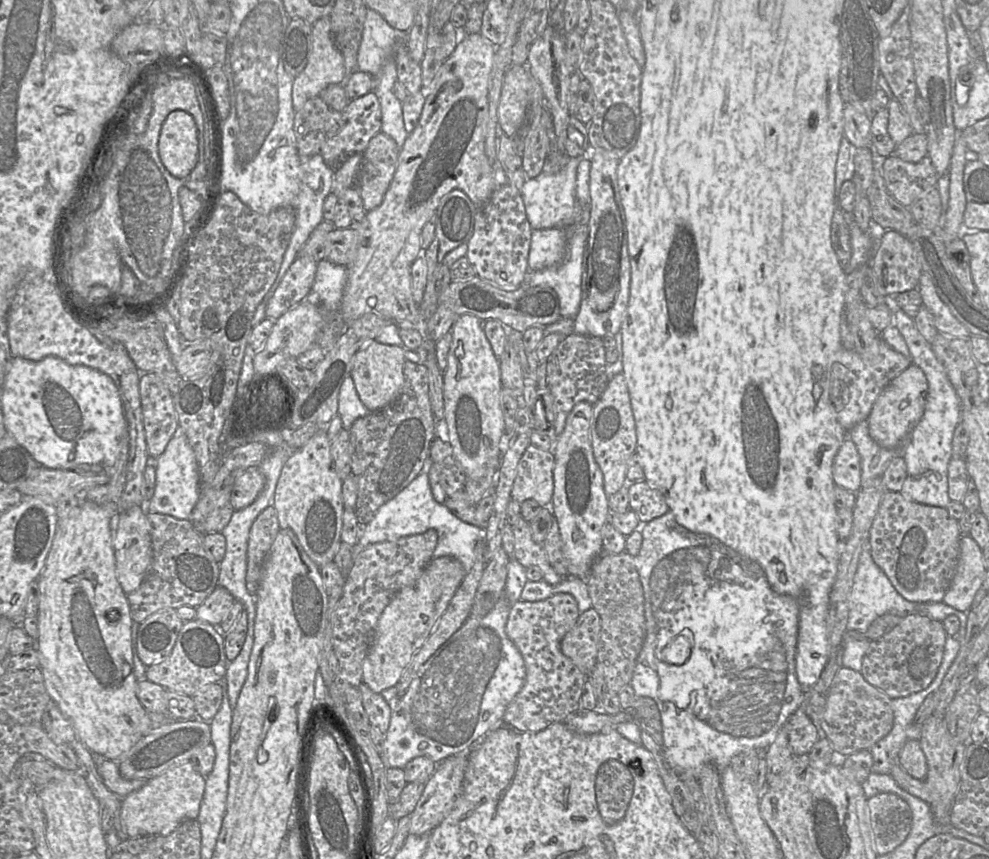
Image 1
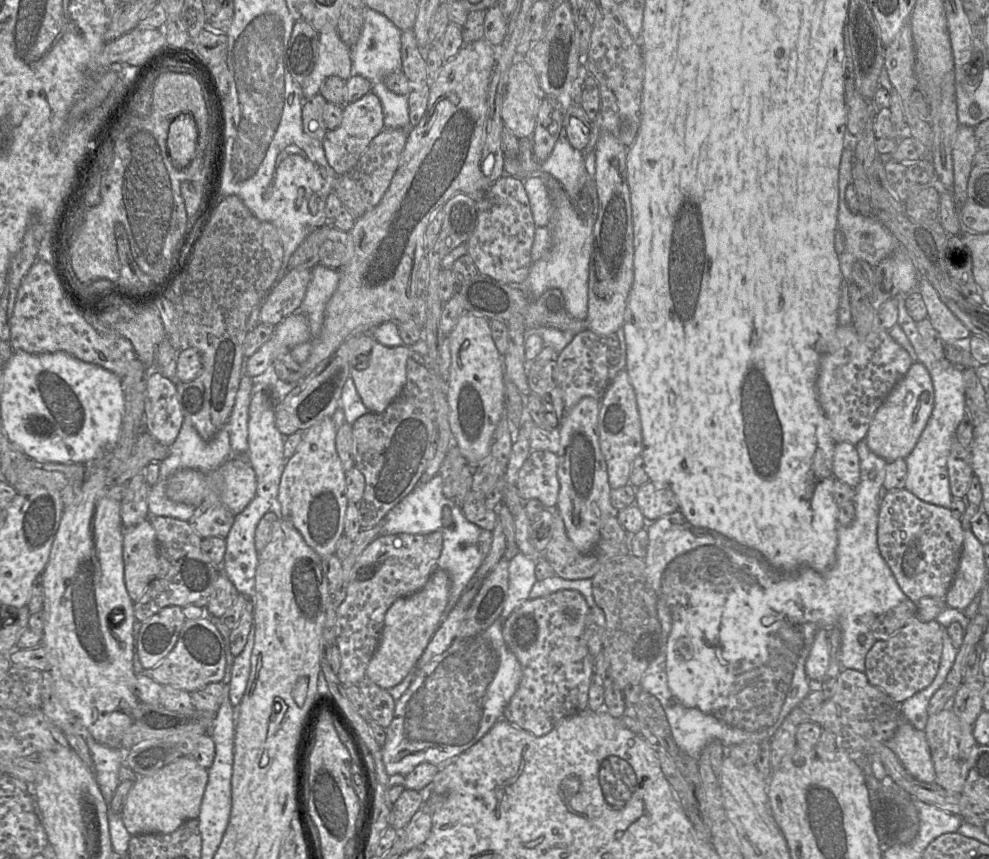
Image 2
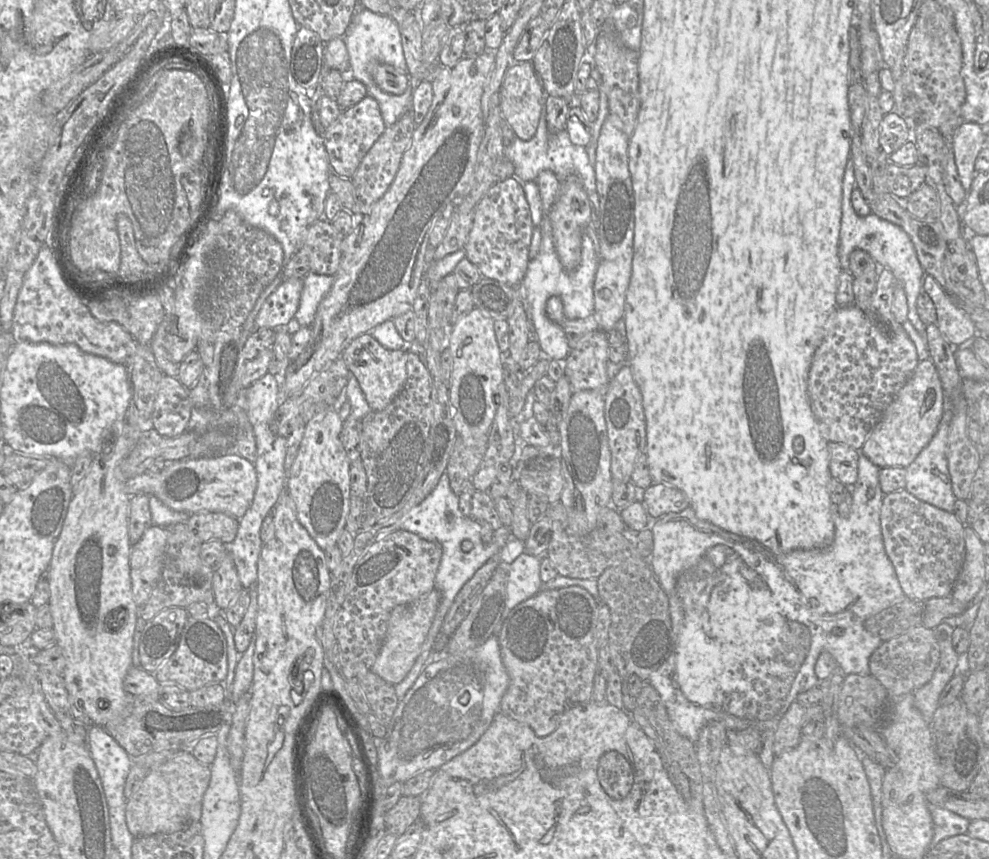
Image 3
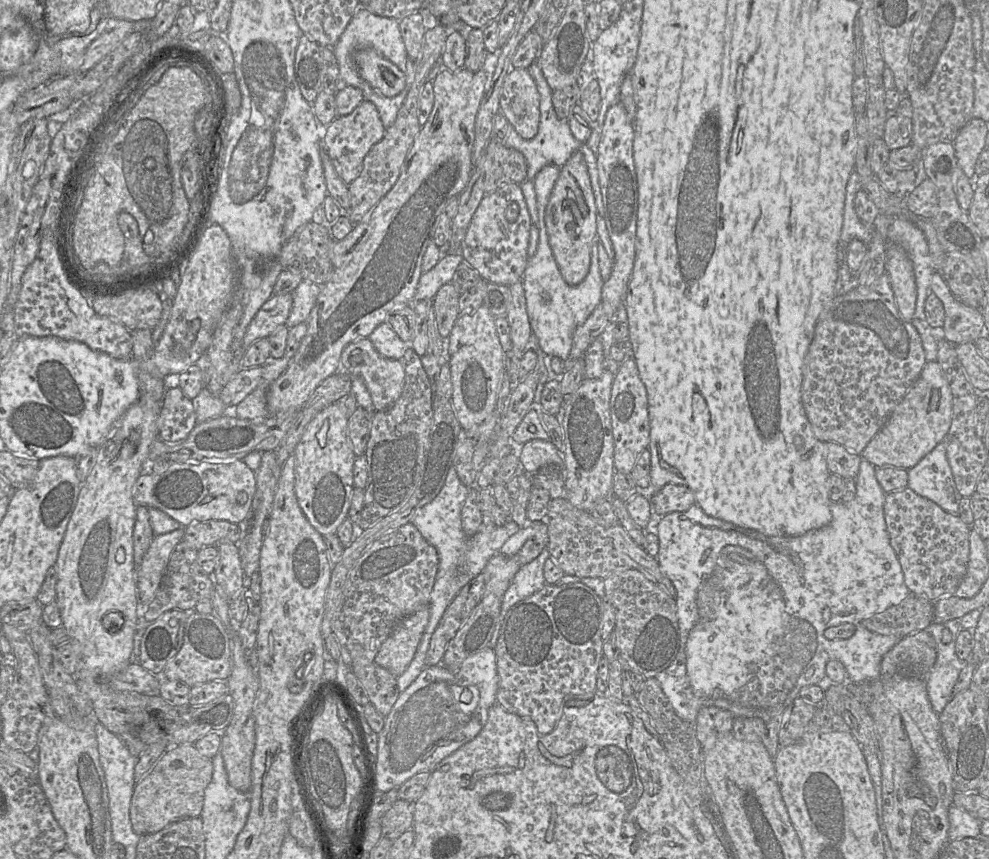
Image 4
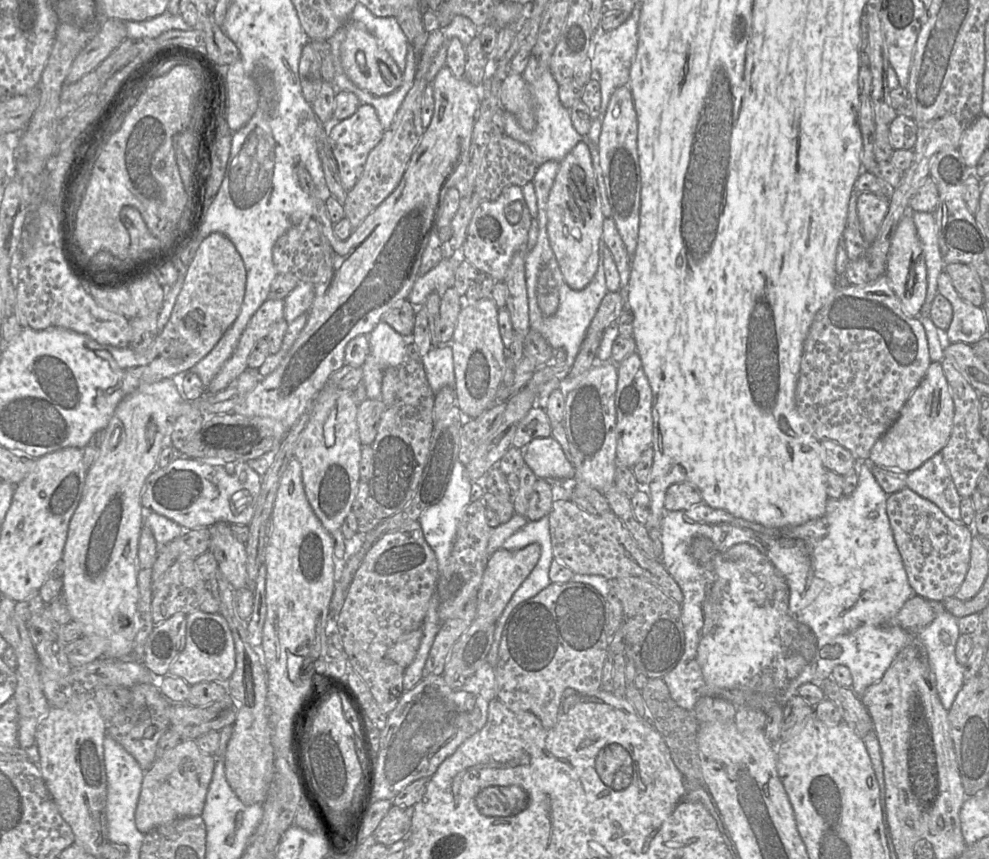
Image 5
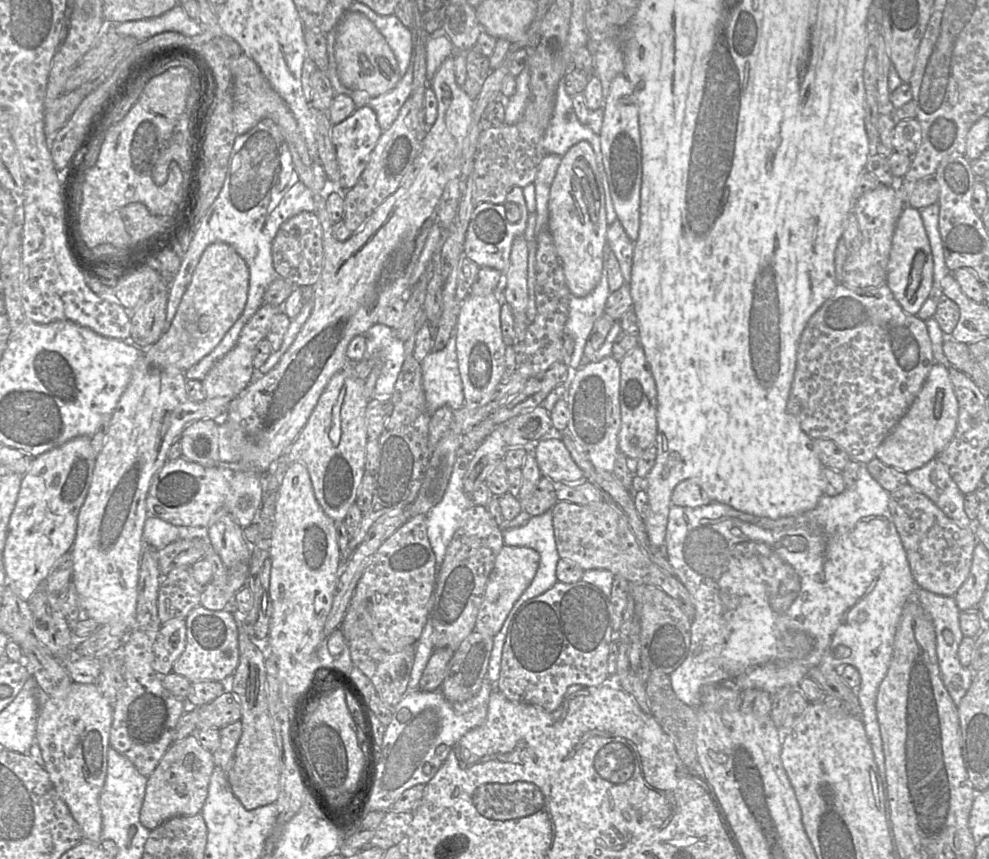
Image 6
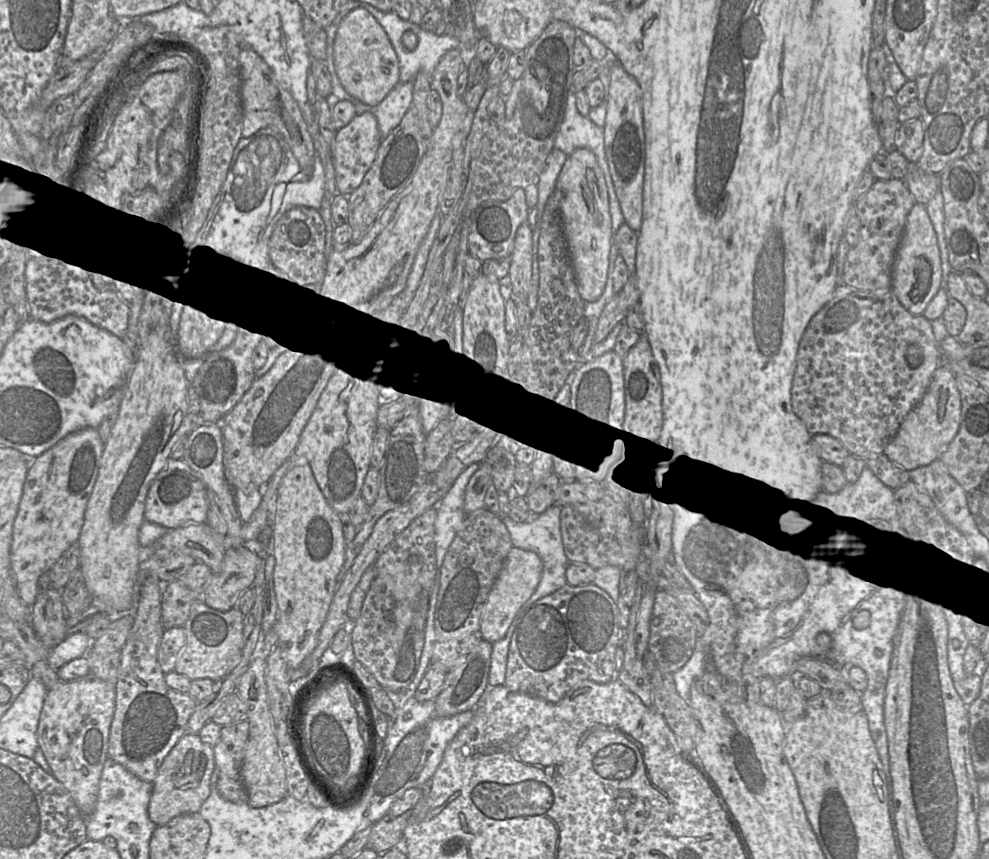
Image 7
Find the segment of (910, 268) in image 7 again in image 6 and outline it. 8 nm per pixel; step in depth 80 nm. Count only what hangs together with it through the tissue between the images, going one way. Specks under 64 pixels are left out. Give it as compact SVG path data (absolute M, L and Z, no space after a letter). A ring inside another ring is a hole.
M909 205L904 207L896 224L886 283L902 309L910 315L916 315L930 295L933 283L932 251L920 212Z

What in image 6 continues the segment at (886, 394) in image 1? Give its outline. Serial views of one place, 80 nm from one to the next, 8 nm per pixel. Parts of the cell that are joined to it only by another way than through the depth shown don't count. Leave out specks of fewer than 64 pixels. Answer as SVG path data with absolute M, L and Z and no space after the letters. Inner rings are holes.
M934 363L915 399L876 450L875 458L905 473L923 467L952 440L958 421L958 400L948 364Z

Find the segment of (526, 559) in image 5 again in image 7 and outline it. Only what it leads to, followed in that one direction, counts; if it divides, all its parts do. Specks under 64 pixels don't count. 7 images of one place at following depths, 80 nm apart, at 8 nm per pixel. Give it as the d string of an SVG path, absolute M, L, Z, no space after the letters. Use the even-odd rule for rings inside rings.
M511 547L483 608L480 621L483 640L493 644L505 637L516 614L534 593L541 578L542 566L542 560L535 552Z

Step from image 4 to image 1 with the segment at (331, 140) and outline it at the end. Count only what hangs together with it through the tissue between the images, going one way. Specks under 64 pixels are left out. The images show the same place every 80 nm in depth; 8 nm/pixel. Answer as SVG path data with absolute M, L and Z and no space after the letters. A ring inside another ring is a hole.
M372 91L350 100L342 113L345 121L343 128L334 136L328 136L320 152L333 170L350 156L362 154L369 141L381 131L382 125L380 103Z

